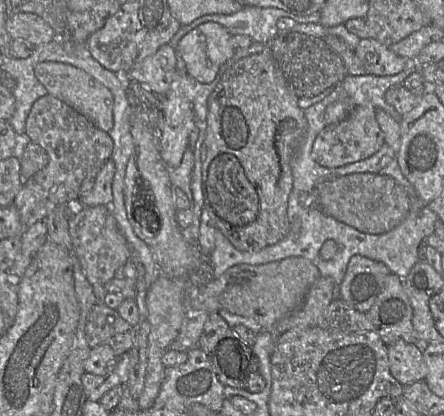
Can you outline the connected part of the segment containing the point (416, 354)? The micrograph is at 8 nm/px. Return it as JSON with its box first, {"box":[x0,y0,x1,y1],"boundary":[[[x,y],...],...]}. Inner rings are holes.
{"box":[387,339,428,386],"boundary":[[[399,339],[387,347],[389,369],[398,382],[404,386],[425,380],[428,368],[423,359],[422,345]]]}

